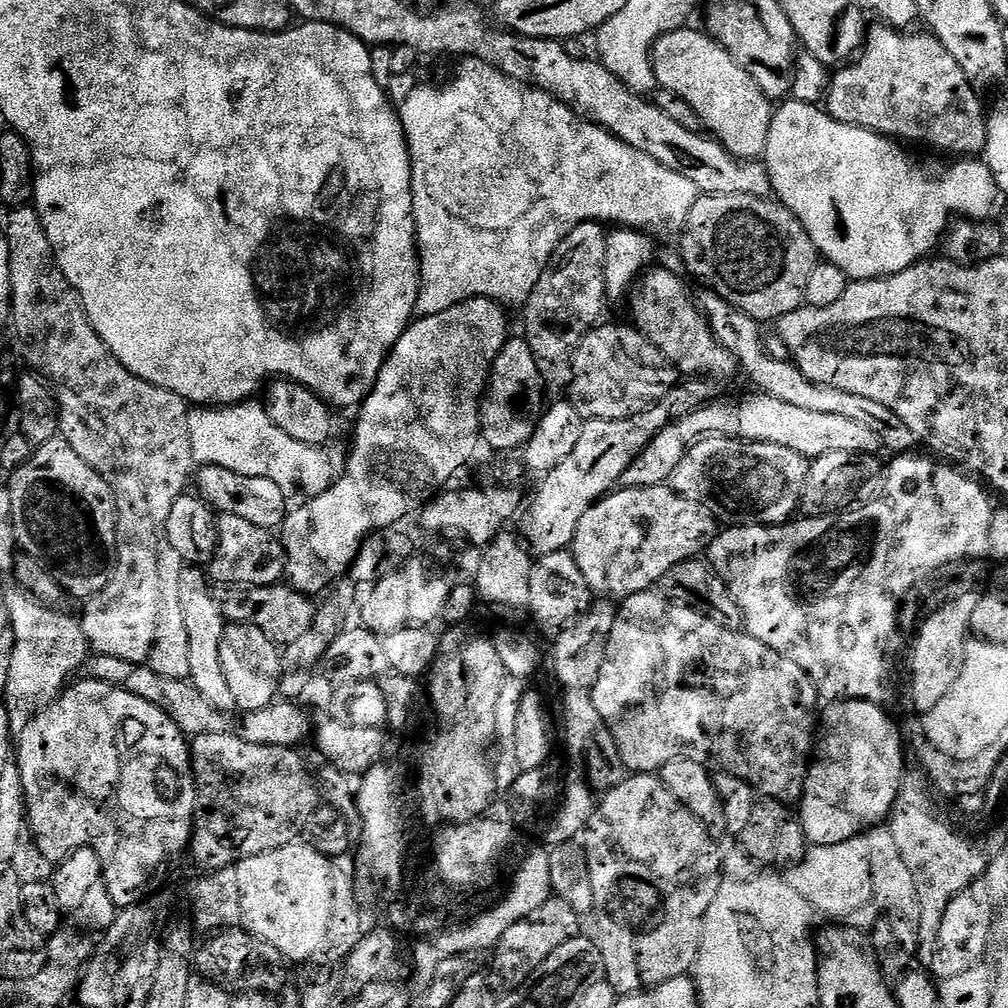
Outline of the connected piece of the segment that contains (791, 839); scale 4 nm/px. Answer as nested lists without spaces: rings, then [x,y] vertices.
[[[731,774],[715,777],[716,789],[724,801],[724,817],[728,820],[728,832],[736,835],[735,840],[752,858],[769,866],[791,866],[804,858],[806,841],[800,825],[799,815],[792,812],[787,803],[765,796],[746,780]]]

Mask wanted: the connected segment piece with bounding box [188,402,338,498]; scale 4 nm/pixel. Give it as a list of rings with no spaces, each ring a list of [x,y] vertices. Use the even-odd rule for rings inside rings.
[[[256,402],[193,407],[188,414],[193,461],[200,466],[234,470],[244,477],[270,478],[290,498],[296,498],[300,488],[304,488],[303,495],[308,498],[325,492],[338,475],[329,449],[290,438],[286,430],[278,430],[270,422],[263,403],[252,403]]]

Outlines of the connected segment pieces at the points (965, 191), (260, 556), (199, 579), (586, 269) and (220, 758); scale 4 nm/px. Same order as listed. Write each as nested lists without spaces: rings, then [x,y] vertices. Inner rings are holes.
[[[789,99],[788,108],[777,107],[772,113],[772,125],[770,134],[766,138],[766,146],[762,157],[763,163],[768,169],[772,179],[772,191],[775,199],[785,204],[793,214],[802,222],[802,226],[810,234],[817,253],[823,259],[829,260],[838,270],[848,275],[849,281],[877,280],[880,276],[893,276],[902,270],[906,270],[911,264],[915,264],[927,257],[932,247],[941,243],[942,237],[947,233],[954,217],[967,218],[969,220],[991,221],[996,212],[996,203],[1002,198],[1002,191],[987,163],[980,158],[956,158],[953,164],[924,164],[911,160],[903,152],[901,145],[895,139],[881,136],[879,132],[872,132],[869,128],[860,128],[857,124],[841,124],[839,122],[827,122],[826,112],[823,107],[807,104],[801,100]]]
[[[233,512],[219,517],[216,554],[210,563],[210,576],[216,584],[245,584],[251,588],[279,584],[287,571],[284,542],[273,529],[254,526],[254,522],[246,522],[246,518],[238,518]]]
[[[186,566],[178,578],[178,594],[182,601],[182,618],[186,621],[190,642],[190,681],[216,707],[223,710],[235,709],[234,694],[230,694],[230,685],[226,682],[226,674],[222,674],[220,661],[226,621],[205,569],[200,566]]]
[[[599,221],[575,227],[551,256],[523,307],[524,339],[534,351],[549,393],[571,387],[577,348],[586,334],[599,325],[604,306],[608,304],[605,274],[609,233],[604,228]]]
[[[235,731],[224,733],[202,733],[191,737],[190,751],[192,753],[192,770],[196,781],[196,815],[192,826],[192,839],[190,841],[190,853],[196,859],[196,864],[200,870],[215,870],[225,868],[231,864],[237,864],[242,858],[250,858],[254,854],[269,852],[275,848],[281,848],[293,843],[303,833],[304,827],[310,822],[316,808],[321,807],[322,795],[321,787],[314,772],[308,769],[308,764],[299,756],[295,747],[286,745],[256,745],[254,741],[245,739],[243,735]]]

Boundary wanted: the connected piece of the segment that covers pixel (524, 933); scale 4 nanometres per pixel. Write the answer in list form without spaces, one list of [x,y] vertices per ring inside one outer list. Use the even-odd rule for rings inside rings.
[[[550,898],[542,902],[542,906],[534,910],[534,914],[526,914],[522,922],[514,922],[514,926],[510,926],[506,934],[502,934],[499,944],[494,949],[496,957],[492,960],[491,979],[495,987],[511,990],[525,984],[530,974],[534,974],[534,970],[538,970],[538,966],[542,966],[542,962],[546,962],[546,958],[550,958],[550,954],[554,954],[554,950],[562,946],[562,942],[570,942],[581,935],[580,920],[581,913],[576,912],[570,902]]]

